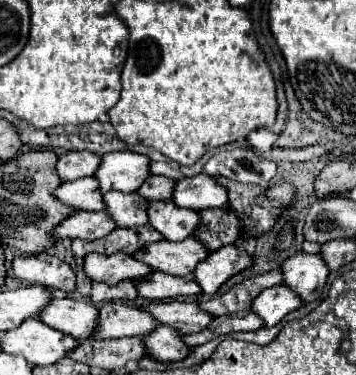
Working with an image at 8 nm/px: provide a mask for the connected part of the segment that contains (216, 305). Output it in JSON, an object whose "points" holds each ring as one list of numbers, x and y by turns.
{"points":[[274,269,274,271,268,271,264,275,258,275,258,277,250,277,250,279,244,279,242,283,234,285,232,289,228,289,226,293,214,297,214,299,208,299,204,303,200,303,200,307,210,313,212,317,220,317,220,315,230,315,230,313,240,313,240,311,246,311,250,309,250,303,252,299,262,291,262,289,268,289,268,287,274,287,274,285,280,285,282,283,282,275,280,275,280,269]]}

